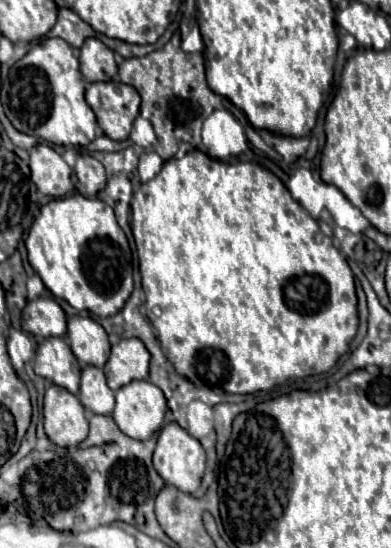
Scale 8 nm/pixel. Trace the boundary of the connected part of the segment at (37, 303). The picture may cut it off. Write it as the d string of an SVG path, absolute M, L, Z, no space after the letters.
M35 298L23 308L21 328L35 336L65 336L65 312L53 298Z

